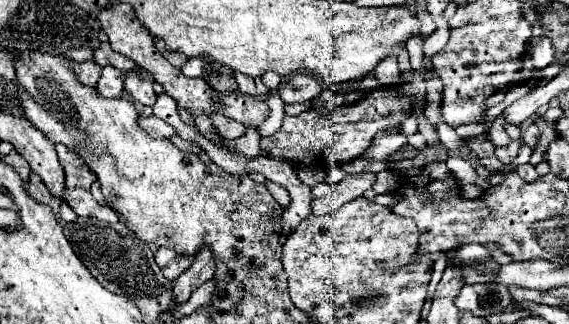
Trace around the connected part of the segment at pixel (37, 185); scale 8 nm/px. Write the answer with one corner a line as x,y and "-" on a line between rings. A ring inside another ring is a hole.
31,173
29,177
29,185
27,185
27,191
31,197
35,197
39,203
45,203
45,205
51,205
53,207
53,213
59,215
59,205
63,203
59,197
51,195
51,191
45,187
45,183
41,181
41,177
37,173

